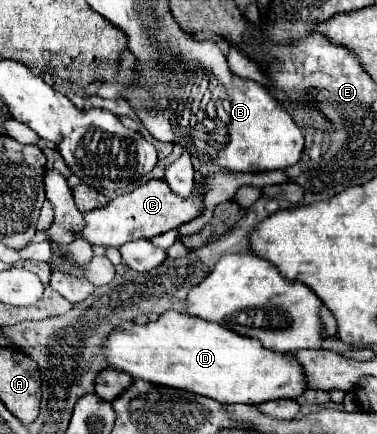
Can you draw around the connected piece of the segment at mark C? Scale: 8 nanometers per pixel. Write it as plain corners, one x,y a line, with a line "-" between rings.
196,171
194,175
194,193
190,197
176,195
164,179
150,179
148,183
136,187
132,193
120,195
114,201
110,201
102,209
94,209
84,213
86,227
78,233
78,237
86,239
92,245
104,245
104,247
120,247
128,241
136,239
150,239
160,233
166,233
170,229
176,229
204,213
204,191
206,191
206,177

